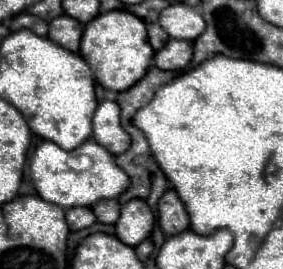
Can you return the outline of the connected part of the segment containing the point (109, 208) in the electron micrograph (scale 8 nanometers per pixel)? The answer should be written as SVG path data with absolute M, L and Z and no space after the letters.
M99 200L95 206L93 206L93 214L97 216L99 222L105 222L105 224L115 224L117 222L117 216L119 216L119 202L117 200Z

